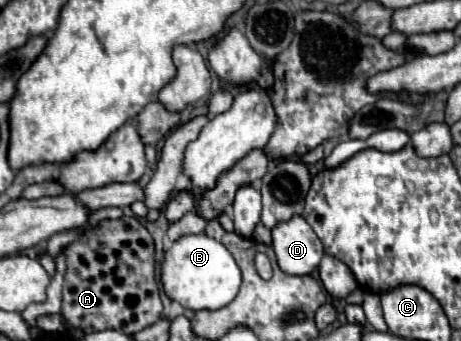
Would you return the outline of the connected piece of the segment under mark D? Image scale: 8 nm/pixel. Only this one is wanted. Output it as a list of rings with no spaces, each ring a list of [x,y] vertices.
[[[301,215],[273,227],[273,249],[287,275],[309,275],[323,257],[323,243]]]

